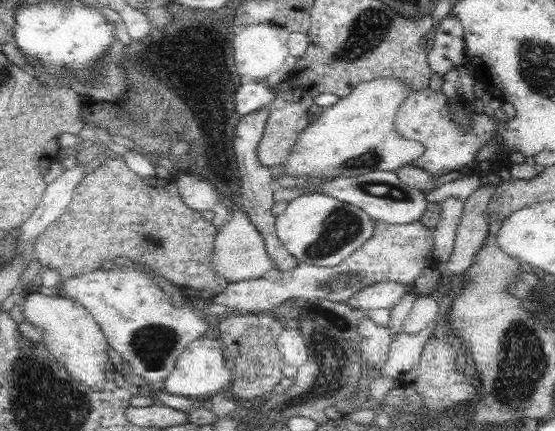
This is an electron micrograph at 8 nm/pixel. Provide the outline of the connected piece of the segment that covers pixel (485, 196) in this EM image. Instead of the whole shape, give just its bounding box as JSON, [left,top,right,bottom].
[436,185,497,279]

